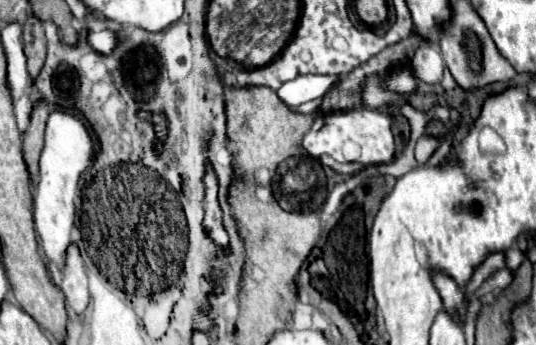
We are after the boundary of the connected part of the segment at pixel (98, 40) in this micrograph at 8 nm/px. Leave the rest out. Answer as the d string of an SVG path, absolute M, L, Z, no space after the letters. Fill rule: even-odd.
M110 28L96 30L96 32L90 30L88 42L90 42L90 46L92 46L94 50L98 50L98 52L102 52L102 54L110 54L110 52L114 50L116 42L118 42L118 36L116 36L116 32L110 30Z

